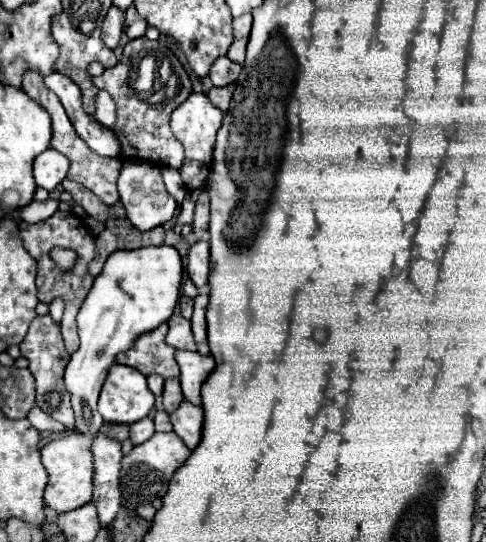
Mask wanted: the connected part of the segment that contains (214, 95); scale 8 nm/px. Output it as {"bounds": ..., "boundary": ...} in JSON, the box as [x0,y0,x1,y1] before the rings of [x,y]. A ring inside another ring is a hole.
{"bounds":[207,84,235,112],"boundary":[[[227,84],[225,88],[217,88],[217,86],[213,86],[213,88],[209,90],[207,96],[209,96],[209,100],[211,100],[213,106],[217,106],[221,112],[227,112],[233,90],[235,90],[235,84]]]}

